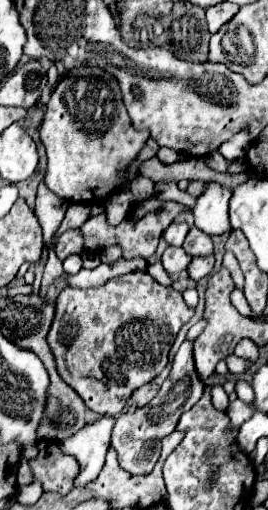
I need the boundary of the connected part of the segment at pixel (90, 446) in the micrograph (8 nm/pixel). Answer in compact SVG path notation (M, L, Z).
M102 417L86 427L82 427L76 435L60 441L64 453L74 455L80 463L80 473L74 479L74 487L86 487L86 483L98 477L98 471L104 467L104 457L110 445L114 417Z

